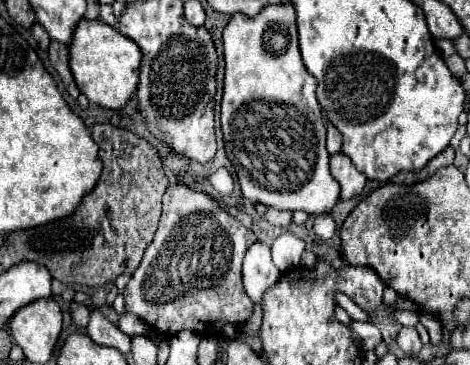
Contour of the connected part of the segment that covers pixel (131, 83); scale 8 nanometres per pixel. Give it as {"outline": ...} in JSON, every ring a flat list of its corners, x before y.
{"outline":[[82,20,80,26,76,26,70,44,70,68,80,92,86,94,90,102,102,108,122,110,138,88,140,62,142,52,138,44,120,34,116,28,100,20]]}

